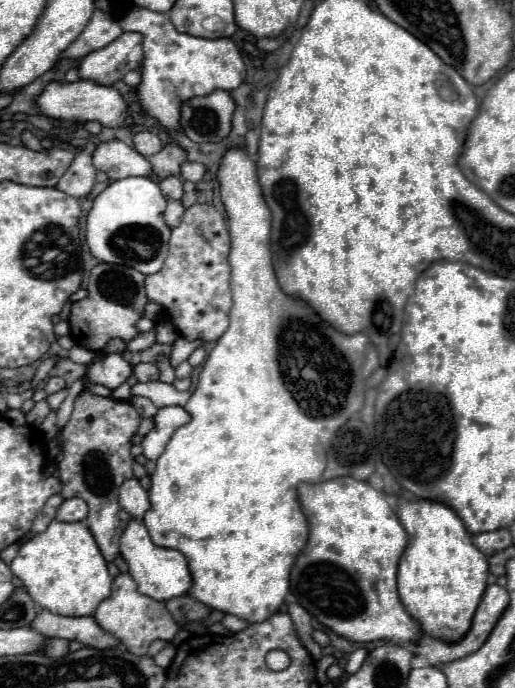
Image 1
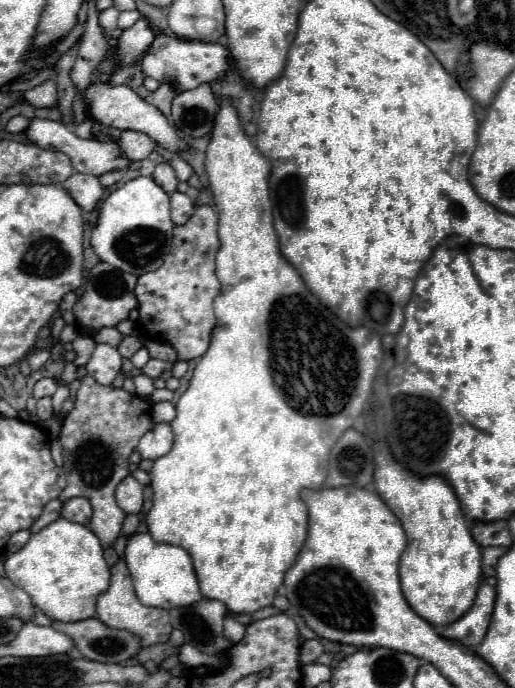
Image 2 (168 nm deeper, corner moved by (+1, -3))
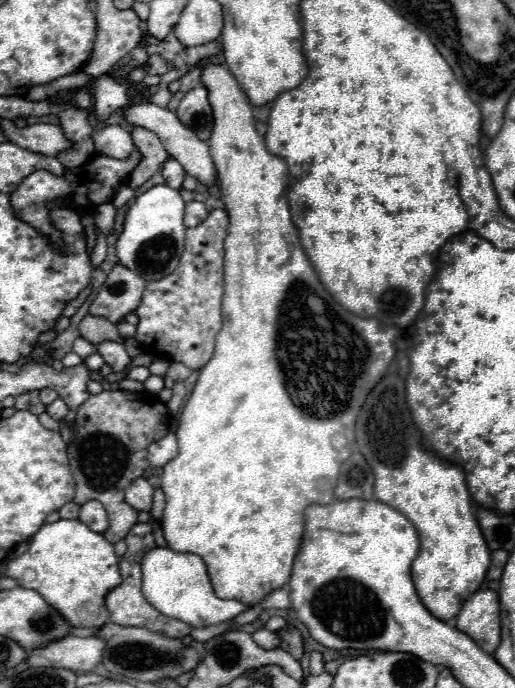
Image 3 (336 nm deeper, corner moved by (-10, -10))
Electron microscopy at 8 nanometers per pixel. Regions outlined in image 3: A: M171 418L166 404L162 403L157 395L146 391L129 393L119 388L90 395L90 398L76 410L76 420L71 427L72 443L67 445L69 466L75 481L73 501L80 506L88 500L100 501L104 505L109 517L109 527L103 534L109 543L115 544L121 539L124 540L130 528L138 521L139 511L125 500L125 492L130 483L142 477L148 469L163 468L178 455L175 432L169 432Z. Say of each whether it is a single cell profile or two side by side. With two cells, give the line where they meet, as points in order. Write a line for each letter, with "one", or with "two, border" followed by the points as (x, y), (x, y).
A: two, border (168, 433), (154, 441), (146, 449), (146, 459), (150, 468)

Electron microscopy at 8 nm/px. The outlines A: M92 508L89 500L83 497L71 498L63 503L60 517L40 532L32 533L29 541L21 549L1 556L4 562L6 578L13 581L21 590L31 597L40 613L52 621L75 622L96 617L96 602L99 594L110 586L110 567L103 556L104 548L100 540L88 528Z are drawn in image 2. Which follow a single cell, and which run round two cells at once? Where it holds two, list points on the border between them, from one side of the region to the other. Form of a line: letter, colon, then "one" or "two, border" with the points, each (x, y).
A: two, border (60, 517), (77, 523), (83, 523), (87, 526)

